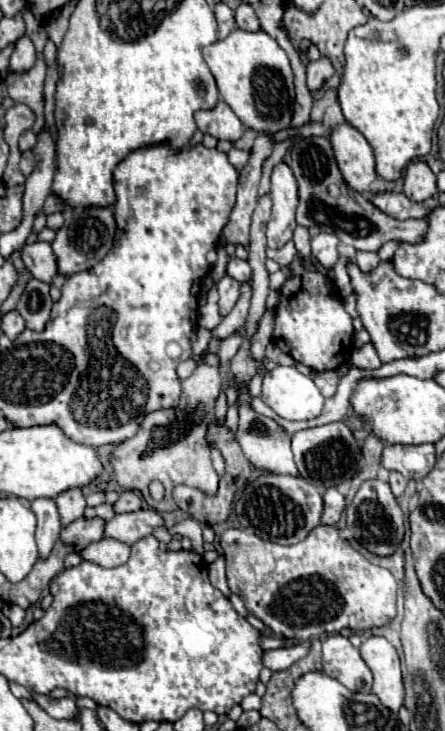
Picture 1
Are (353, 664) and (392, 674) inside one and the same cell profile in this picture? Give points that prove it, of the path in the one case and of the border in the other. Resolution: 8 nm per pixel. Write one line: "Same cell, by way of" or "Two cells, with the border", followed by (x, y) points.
Two cells, with the border (359, 647), (360, 654), (362, 655), (364, 662), (366, 662), (368, 668), (370, 668), (373, 674), (373, 688), (371, 693)

